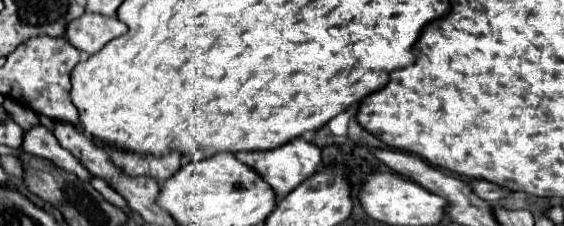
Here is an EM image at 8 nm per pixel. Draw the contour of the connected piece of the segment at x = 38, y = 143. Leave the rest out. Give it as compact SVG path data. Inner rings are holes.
M34 125L30 131L24 133L22 149L26 149L32 155L54 161L56 165L62 165L62 169L70 169L70 173L78 173L78 177L82 177L82 181L90 181L90 177L92 177L90 173L86 173L86 169L78 161L74 161L74 155L70 151L66 151L58 145L52 131L46 129L44 125Z

